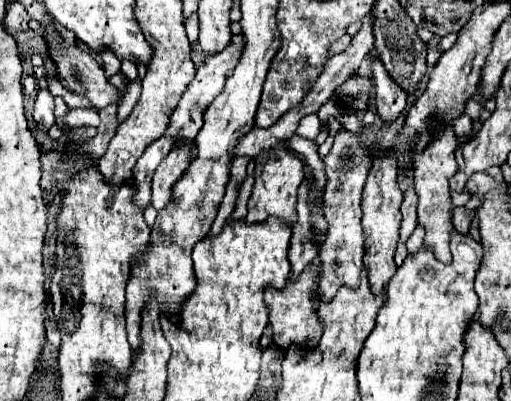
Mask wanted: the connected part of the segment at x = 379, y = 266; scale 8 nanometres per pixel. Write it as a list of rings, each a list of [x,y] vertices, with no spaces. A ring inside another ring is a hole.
[[[378,154],[372,160],[372,168],[364,186],[364,194],[362,194],[362,228],[364,228],[364,248],[366,248],[366,256],[364,256],[364,266],[368,270],[368,282],[370,282],[370,290],[374,294],[384,294],[386,286],[390,282],[390,278],[396,272],[396,264],[394,264],[394,250],[396,250],[396,242],[398,242],[398,228],[400,228],[400,204],[402,204],[402,192],[398,188],[398,160],[392,158],[390,154]]]

